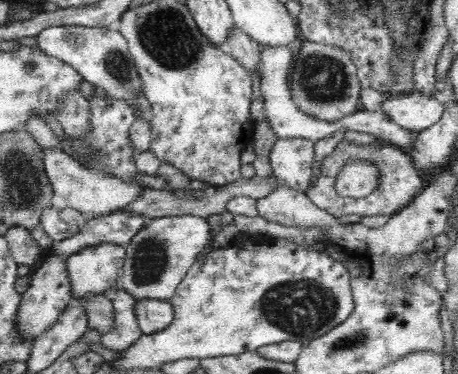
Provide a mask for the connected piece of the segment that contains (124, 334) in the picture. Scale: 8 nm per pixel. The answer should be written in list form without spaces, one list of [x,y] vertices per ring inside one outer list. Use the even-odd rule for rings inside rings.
[[[121,287],[113,298],[115,326],[101,336],[102,347],[114,352],[127,351],[143,334],[138,323],[134,297],[128,295]]]

